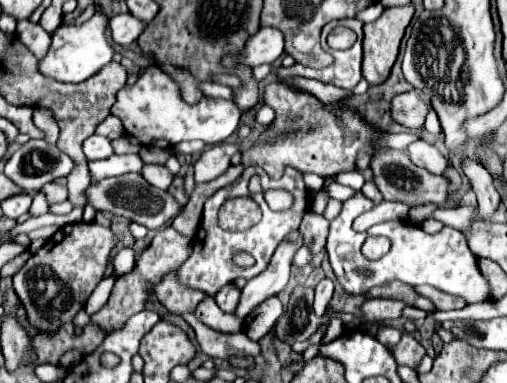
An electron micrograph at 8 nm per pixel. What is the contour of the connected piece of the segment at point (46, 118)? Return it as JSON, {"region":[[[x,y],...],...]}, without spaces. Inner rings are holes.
{"region":[[[34,108],[34,124],[38,130],[44,132],[44,140],[50,144],[50,146],[56,146],[58,142],[58,134],[60,134],[60,128],[58,128],[58,122],[52,114],[50,108]]]}

